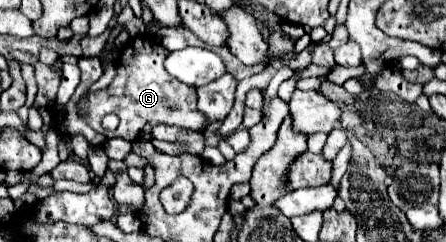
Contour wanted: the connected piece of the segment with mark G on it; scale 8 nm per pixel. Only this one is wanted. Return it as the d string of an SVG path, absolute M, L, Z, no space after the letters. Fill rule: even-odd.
M137 36L131 38L127 48L121 52L117 62L117 74L109 88L101 92L89 92L79 100L77 108L85 108L85 120L95 130L105 134L107 138L119 136L125 140L135 140L145 122L151 124L171 124L191 130L203 130L203 114L195 110L195 88L171 78L163 68L163 60L167 58L167 50L157 44L155 38ZM105 114L117 114L119 126L117 130L105 130L101 120Z

